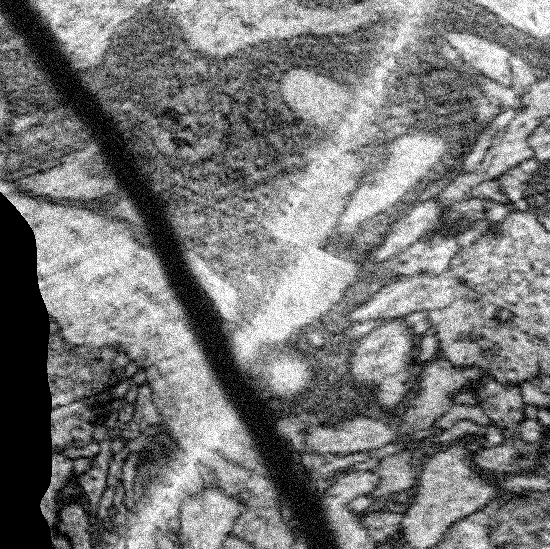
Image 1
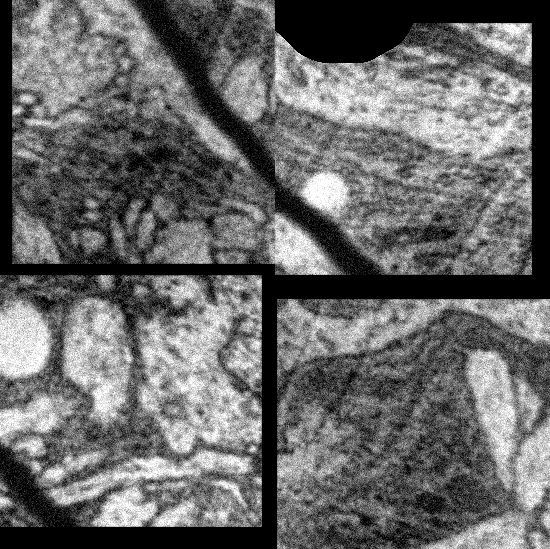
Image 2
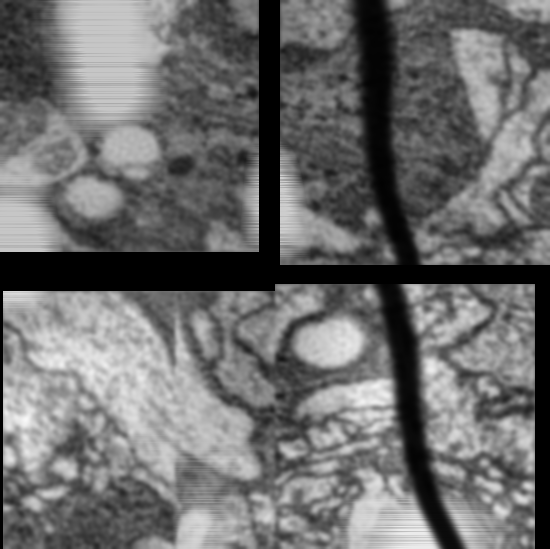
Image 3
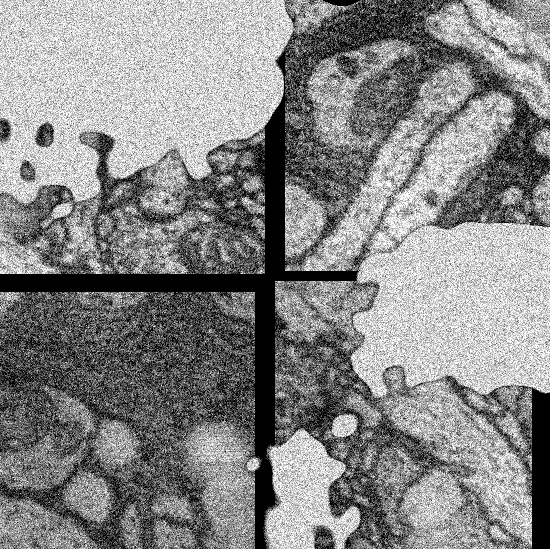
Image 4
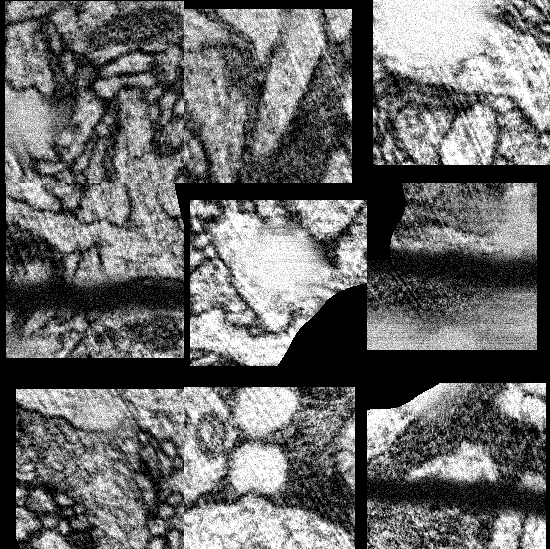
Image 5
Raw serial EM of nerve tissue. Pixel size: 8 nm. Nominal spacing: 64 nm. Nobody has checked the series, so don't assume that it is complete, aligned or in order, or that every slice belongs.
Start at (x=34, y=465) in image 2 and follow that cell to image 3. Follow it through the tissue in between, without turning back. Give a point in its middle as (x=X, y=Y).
(x=378, y=426)

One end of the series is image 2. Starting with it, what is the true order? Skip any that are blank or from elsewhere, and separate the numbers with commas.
2, 3, 1, 5, 4

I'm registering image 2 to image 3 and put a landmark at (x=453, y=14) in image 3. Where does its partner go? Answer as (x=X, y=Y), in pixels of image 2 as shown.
(x=455, y=326)

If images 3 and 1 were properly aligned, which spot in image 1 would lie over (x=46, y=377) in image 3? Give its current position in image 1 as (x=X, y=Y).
(x=81, y=350)

